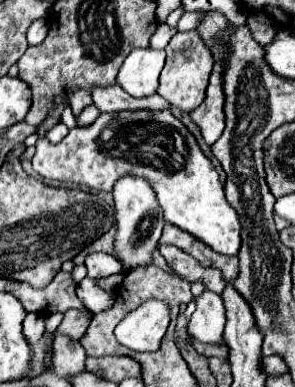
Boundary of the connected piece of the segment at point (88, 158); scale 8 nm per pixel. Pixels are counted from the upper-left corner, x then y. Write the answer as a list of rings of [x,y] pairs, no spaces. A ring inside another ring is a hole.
[[[121,110],[113,114],[101,114],[89,128],[69,130],[69,134],[59,144],[51,144],[47,136],[39,136],[37,154],[33,156],[31,164],[33,164],[33,170],[43,178],[73,182],[73,184],[87,186],[91,190],[103,190],[103,192],[113,192],[117,178],[123,178],[125,174],[141,176],[153,186],[157,194],[157,202],[167,222],[193,234],[195,238],[209,244],[219,254],[237,254],[239,250],[241,224],[239,224],[237,212],[225,200],[219,174],[213,168],[211,160],[201,152],[193,134],[169,110],[161,110],[161,112]]]

